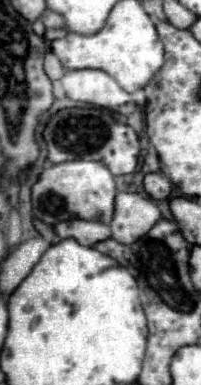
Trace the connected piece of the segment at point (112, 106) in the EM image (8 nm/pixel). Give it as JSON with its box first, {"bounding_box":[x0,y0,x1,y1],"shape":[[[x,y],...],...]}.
{"bounding_box":[62,69,136,117],"shape":[[[100,69],[68,71],[62,77],[62,87],[66,95],[74,101],[104,107],[126,117],[136,111],[132,95],[126,93],[108,73]]]}

